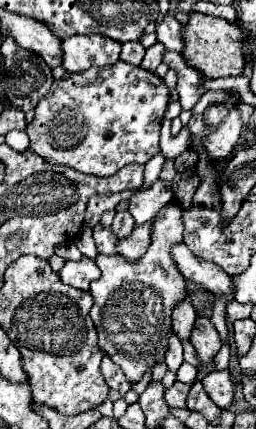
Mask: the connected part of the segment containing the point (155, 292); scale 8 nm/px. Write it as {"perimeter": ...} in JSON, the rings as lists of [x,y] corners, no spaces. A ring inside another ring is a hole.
{"perimeter":[[[167,204],[155,218],[155,234],[145,256],[129,264],[123,256],[99,254],[95,264],[101,270],[101,278],[91,282],[91,296],[95,300],[91,308],[91,320],[97,328],[97,346],[125,372],[131,382],[137,382],[157,362],[165,360],[169,350],[169,338],[175,334],[171,316],[175,306],[189,296],[187,282],[171,258],[173,246],[183,242],[183,220],[179,208]]]}

